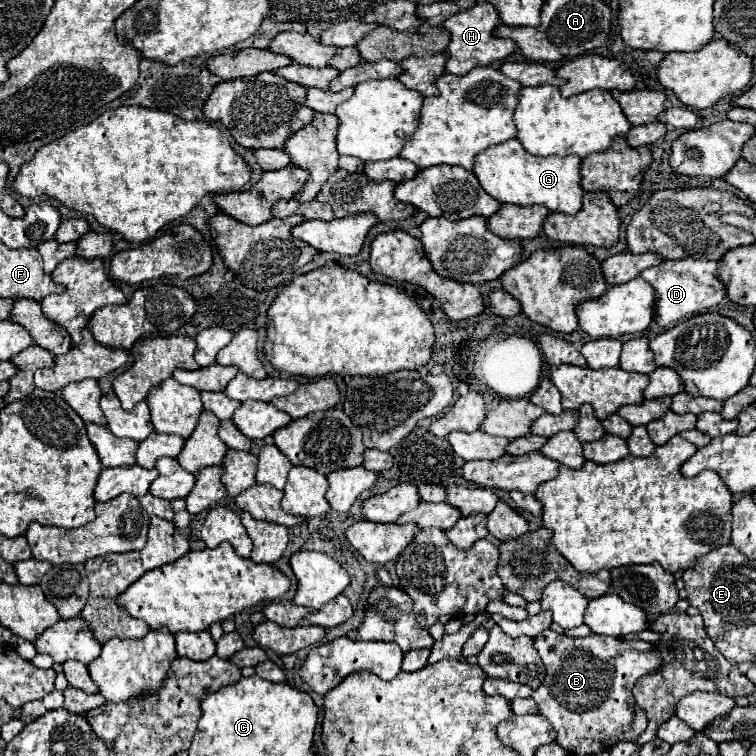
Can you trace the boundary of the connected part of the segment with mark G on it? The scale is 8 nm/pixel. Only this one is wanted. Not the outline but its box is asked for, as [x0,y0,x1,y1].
[474,138,584,214]

